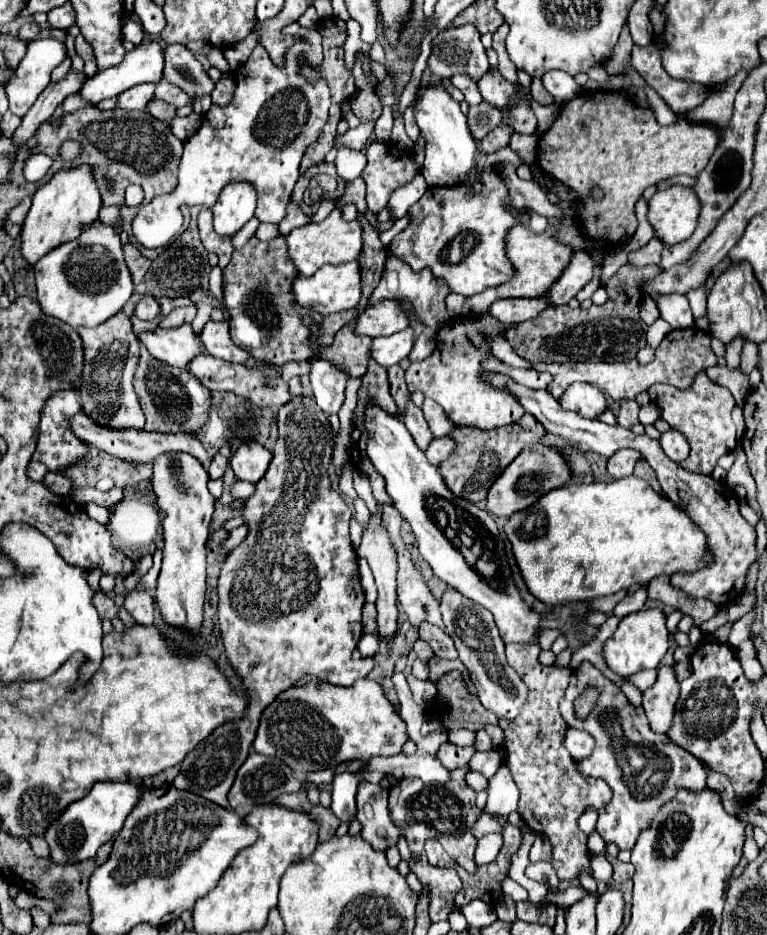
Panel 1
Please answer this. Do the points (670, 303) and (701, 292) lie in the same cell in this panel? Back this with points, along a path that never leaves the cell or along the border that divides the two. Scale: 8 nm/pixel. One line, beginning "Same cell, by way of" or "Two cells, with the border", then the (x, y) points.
Two cells, with the border (687, 295), (695, 322)

